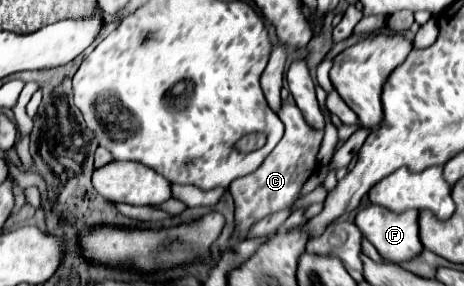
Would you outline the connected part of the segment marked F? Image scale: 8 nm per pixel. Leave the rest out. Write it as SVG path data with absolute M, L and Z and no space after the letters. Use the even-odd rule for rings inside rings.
M368 205L364 209L356 211L356 221L354 221L364 237L378 249L382 257L386 257L392 263L400 263L406 259L412 259L422 251L420 239L418 239L418 213L408 211L408 213L388 213L388 209L378 207L378 205Z

